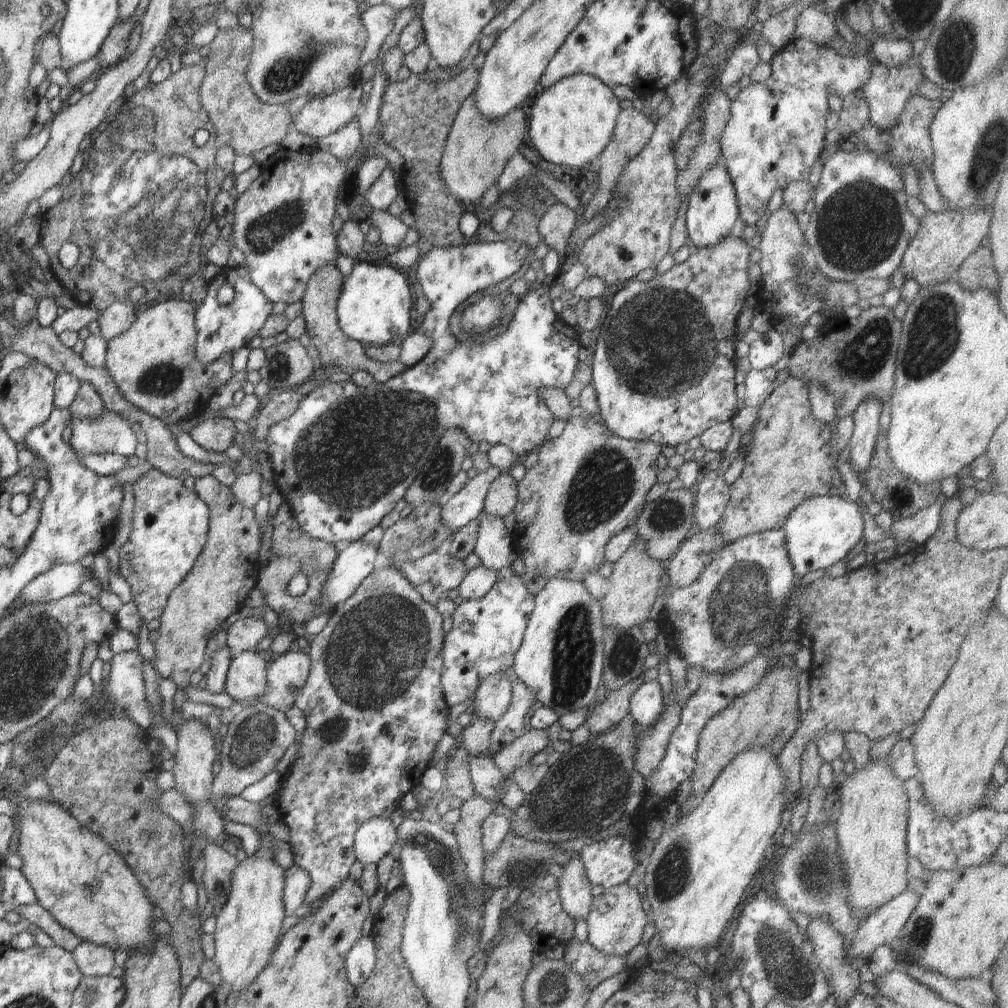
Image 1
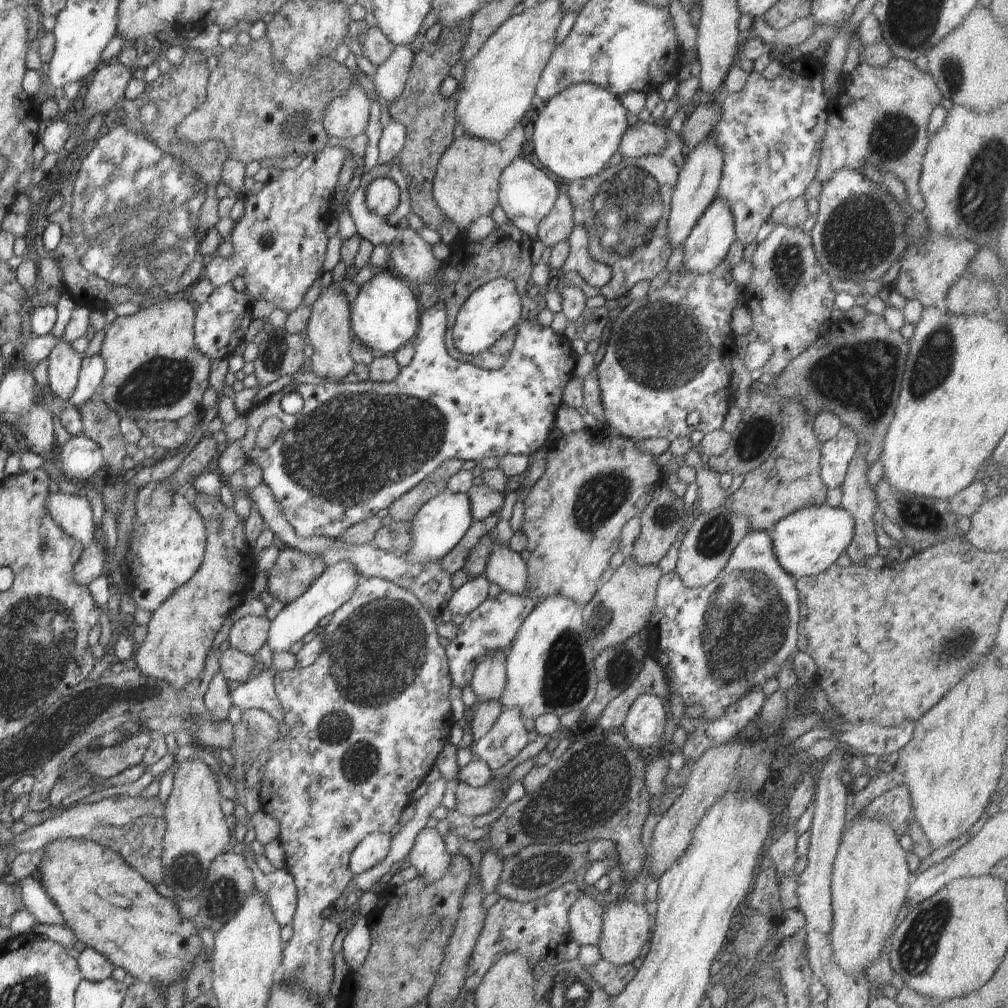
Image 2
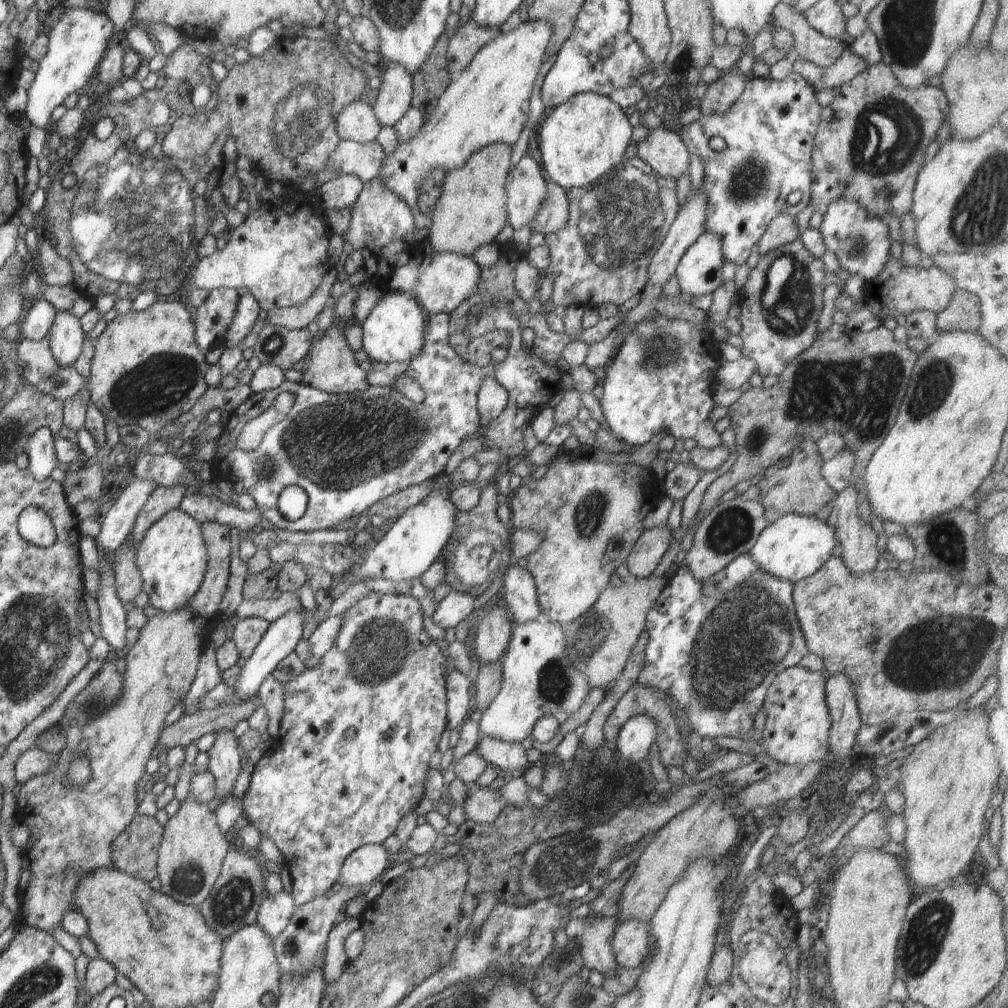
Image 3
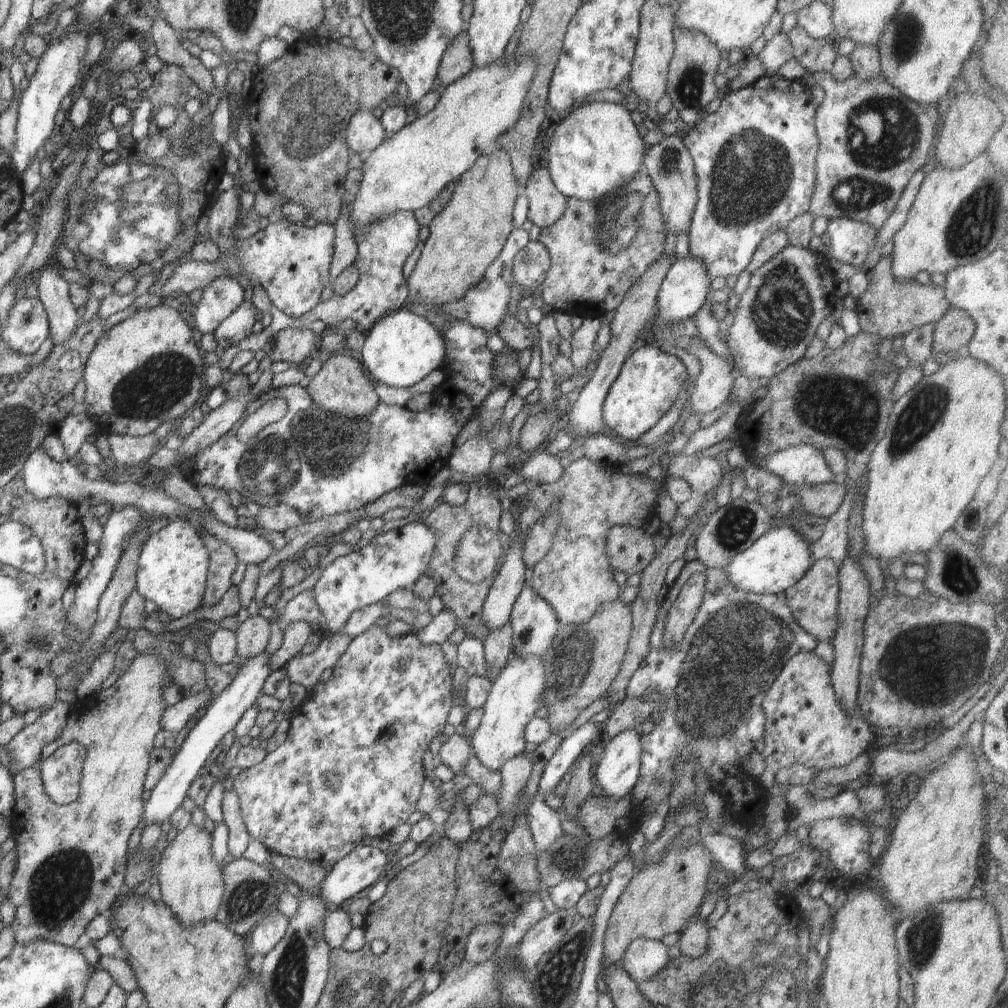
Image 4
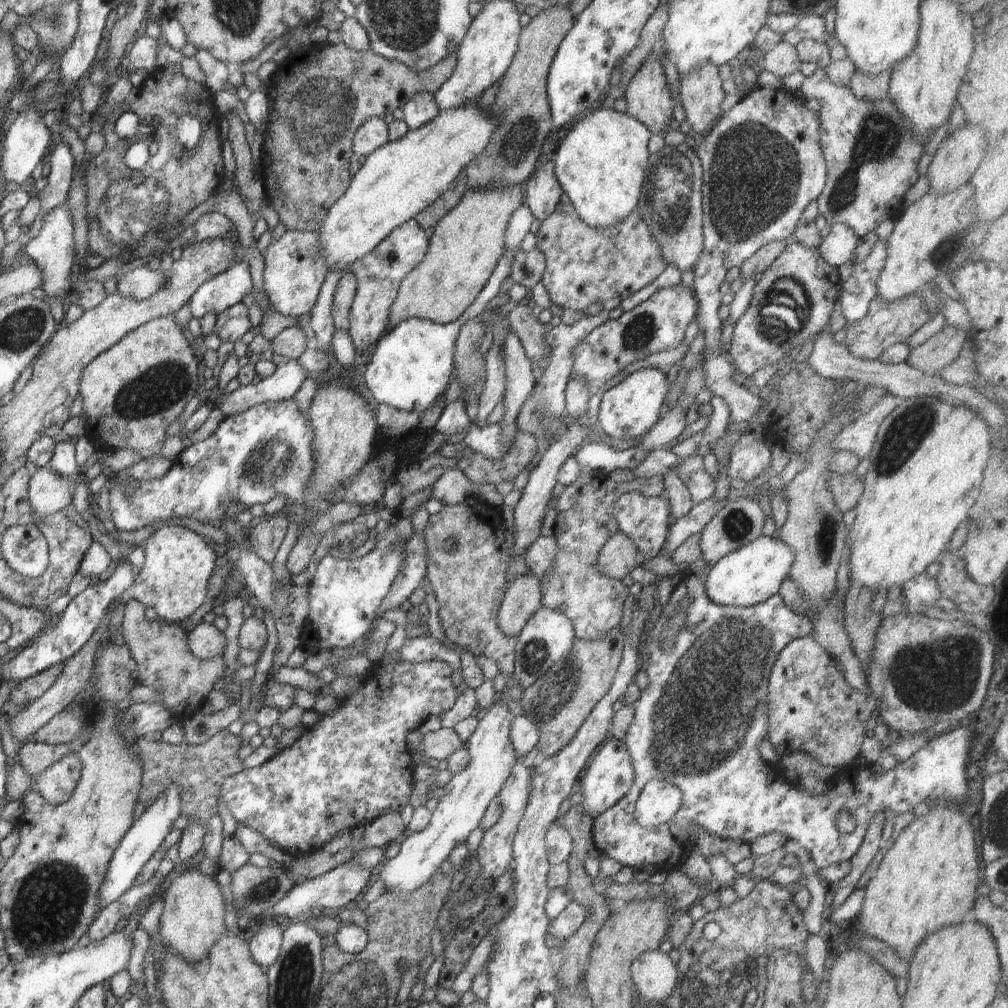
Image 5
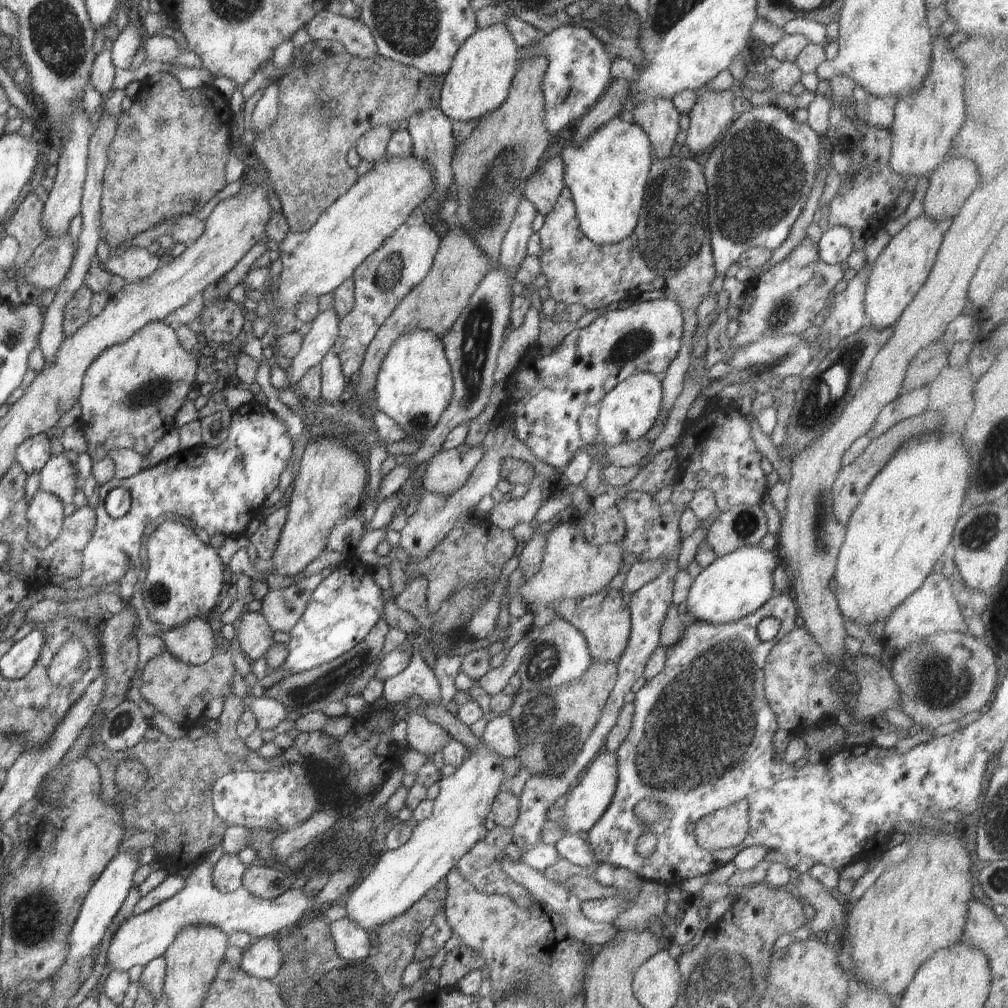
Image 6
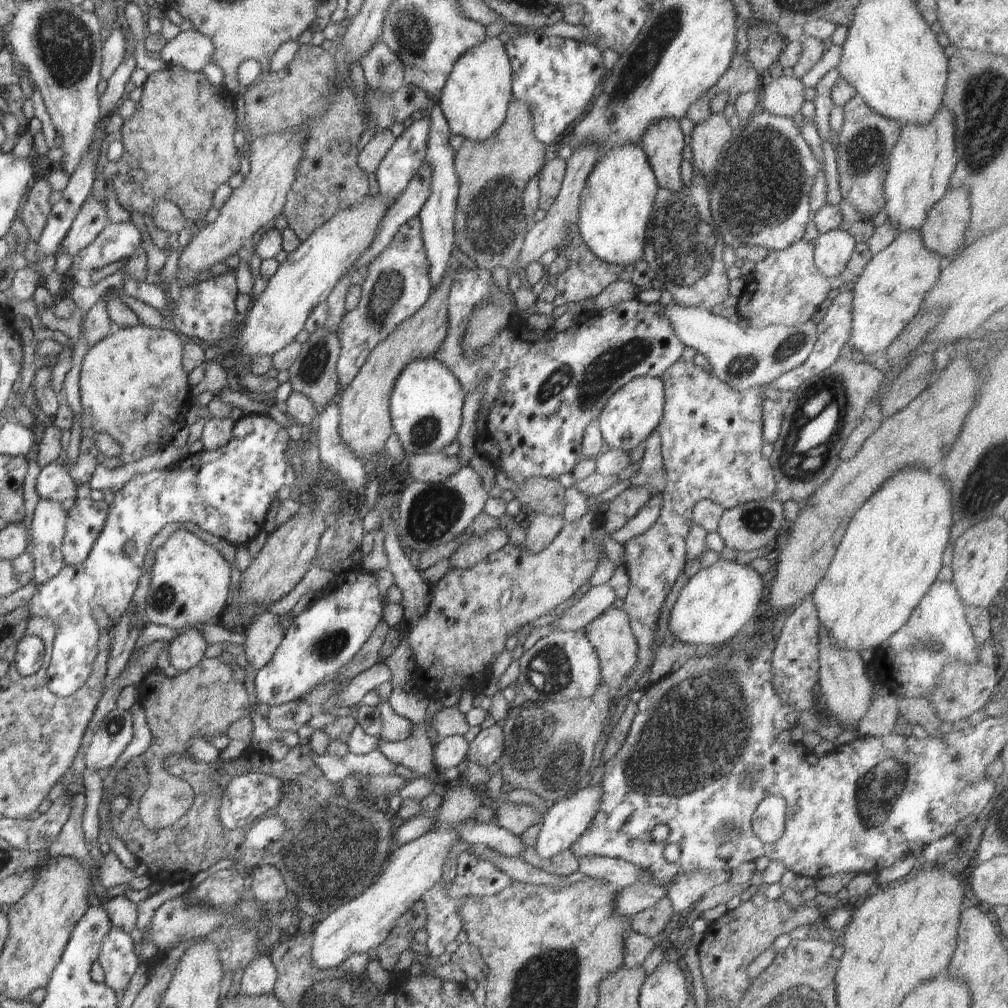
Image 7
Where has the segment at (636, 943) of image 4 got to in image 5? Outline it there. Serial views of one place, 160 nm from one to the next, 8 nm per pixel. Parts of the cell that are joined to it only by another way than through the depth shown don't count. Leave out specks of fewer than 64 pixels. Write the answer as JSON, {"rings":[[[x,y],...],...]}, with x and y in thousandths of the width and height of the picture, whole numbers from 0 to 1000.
{"rings":[[[647,941],[628,952],[626,969],[635,988],[658,996],[669,982],[674,964],[663,945]]]}

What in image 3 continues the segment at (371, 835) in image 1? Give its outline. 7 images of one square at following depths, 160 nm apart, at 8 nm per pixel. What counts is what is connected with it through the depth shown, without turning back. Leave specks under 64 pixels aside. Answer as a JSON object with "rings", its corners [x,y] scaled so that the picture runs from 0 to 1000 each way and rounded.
{"rings":[[[361,838],[343,849],[333,877],[339,881],[353,879],[363,884],[385,862],[385,851],[381,838]]]}

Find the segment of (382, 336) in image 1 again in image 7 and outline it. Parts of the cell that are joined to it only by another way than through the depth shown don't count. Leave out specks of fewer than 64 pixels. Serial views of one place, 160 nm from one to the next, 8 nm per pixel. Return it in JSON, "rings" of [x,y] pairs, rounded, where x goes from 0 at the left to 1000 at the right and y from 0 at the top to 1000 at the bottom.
{"rings":[[[431,354],[406,359],[390,379],[386,406],[390,428],[403,449],[424,451],[438,447],[453,431],[458,419],[461,389],[450,370]]]}

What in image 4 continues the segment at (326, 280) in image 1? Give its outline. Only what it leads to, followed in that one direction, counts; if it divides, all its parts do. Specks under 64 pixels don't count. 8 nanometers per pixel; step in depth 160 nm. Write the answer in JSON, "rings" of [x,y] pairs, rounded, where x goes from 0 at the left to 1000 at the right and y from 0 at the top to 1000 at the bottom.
{"rings":[[[345,348],[331,350],[321,355],[319,366],[308,377],[304,385],[310,399],[323,409],[329,409],[333,413],[349,415],[361,415],[363,411],[371,409],[376,395],[373,393],[367,375],[361,371],[357,359],[349,355]]]}

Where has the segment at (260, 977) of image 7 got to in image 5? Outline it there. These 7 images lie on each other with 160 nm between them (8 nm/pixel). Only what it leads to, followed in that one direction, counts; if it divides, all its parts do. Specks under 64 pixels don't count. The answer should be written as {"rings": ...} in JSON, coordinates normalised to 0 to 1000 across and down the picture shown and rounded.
{"rings":[[[276,913],[259,916],[259,922],[250,929],[247,941],[250,950],[262,961],[276,950],[281,934],[282,917]]]}

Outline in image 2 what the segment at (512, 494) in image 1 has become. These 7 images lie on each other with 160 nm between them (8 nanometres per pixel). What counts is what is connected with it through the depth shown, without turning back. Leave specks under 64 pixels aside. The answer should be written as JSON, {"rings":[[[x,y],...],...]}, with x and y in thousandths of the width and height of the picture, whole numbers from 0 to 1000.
{"rings":[[[480,479],[477,482],[468,482],[462,492],[466,498],[466,506],[471,517],[482,516],[488,510],[495,510],[500,502],[502,489],[494,488]]]}

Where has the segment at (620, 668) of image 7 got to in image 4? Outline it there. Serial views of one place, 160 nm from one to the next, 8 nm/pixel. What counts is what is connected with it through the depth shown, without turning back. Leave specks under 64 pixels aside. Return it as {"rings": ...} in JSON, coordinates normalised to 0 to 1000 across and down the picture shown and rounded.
{"rings":[[[578,453],[561,464],[558,474],[552,480],[536,479],[518,494],[518,502],[516,502],[516,506],[512,507],[512,514],[518,524],[527,524],[532,521],[542,509],[553,511],[554,522],[552,522],[549,541],[544,551],[540,552],[536,556],[536,560],[530,563],[526,581],[534,591],[550,603],[550,607],[556,613],[559,621],[575,621],[579,617],[585,617],[597,599],[607,599],[609,595],[614,594],[617,583],[609,575],[609,566],[603,560],[601,550],[603,526],[609,522],[627,522],[637,525],[639,514],[644,510],[649,510],[652,506],[653,487],[657,484],[660,482],[655,480],[654,475],[621,470],[616,466],[614,460],[603,458],[603,456],[587,458]]]}

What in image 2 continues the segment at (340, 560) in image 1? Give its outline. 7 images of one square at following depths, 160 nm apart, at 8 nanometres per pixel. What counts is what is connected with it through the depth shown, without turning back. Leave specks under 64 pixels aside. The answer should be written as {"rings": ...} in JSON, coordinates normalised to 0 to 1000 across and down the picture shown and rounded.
{"rings":[[[337,558],[337,560],[331,560],[331,562],[323,563],[321,568],[310,577],[310,581],[298,593],[286,597],[276,607],[274,613],[268,616],[264,639],[269,647],[286,647],[290,640],[298,635],[300,636],[304,629],[315,624],[315,619],[319,613],[325,609],[330,609],[337,601],[343,599],[351,588],[353,581],[360,575],[360,571],[357,571],[353,567],[353,563],[345,558]]]}

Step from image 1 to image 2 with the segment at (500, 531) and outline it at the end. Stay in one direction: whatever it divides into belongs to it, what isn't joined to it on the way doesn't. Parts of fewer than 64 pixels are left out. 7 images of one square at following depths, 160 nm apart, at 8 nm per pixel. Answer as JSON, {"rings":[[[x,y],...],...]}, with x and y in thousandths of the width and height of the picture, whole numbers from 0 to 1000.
{"rings":[[[494,535],[488,542],[488,548],[484,552],[481,571],[488,578],[492,578],[498,586],[512,589],[512,591],[522,590],[524,583],[523,560],[514,548],[508,548],[505,542],[500,542]]]}

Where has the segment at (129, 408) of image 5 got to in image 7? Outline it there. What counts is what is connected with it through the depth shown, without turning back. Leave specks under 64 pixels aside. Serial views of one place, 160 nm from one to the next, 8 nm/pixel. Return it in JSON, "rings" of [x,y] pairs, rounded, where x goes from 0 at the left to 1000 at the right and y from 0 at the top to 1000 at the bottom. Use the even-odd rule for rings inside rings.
{"rings":[[[137,321],[131,324],[114,324],[113,328],[99,339],[86,346],[79,368],[78,389],[82,405],[80,414],[80,440],[75,458],[68,460],[63,451],[61,459],[75,480],[89,479],[97,462],[115,464],[163,446],[172,438],[172,431],[185,423],[185,410],[190,405],[187,370],[181,361],[182,339],[165,322],[146,324]],[[95,431],[110,433],[121,445],[119,453],[103,452],[94,439]]]}

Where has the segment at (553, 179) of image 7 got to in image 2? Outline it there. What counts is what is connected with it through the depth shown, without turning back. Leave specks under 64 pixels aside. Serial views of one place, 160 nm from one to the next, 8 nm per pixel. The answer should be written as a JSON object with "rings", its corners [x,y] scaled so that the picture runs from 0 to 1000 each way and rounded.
{"rings":[[[555,190],[548,209],[534,222],[532,234],[540,244],[550,244],[563,236],[570,224],[568,205],[563,192]]]}

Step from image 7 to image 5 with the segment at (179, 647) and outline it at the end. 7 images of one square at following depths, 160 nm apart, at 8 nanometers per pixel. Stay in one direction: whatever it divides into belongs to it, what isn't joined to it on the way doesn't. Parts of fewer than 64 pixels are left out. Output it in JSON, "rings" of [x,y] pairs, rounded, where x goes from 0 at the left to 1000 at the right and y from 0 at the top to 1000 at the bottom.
{"rings":[[[197,618],[192,625],[185,627],[186,638],[198,655],[212,654],[222,651],[225,633],[221,625],[214,619]]]}

